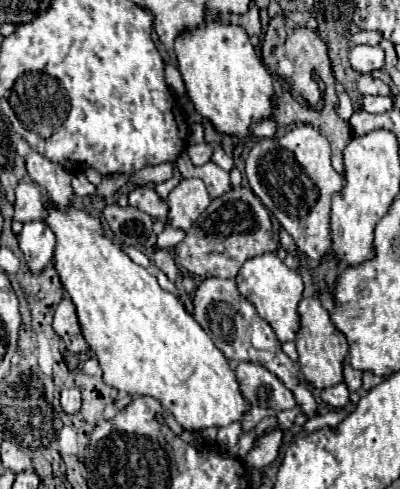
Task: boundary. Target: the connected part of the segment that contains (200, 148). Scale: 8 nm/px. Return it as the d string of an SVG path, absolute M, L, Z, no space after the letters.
M194 144L194 146L188 146L188 154L190 154L190 160L194 166L204 166L210 156L212 156L212 148L210 144Z

